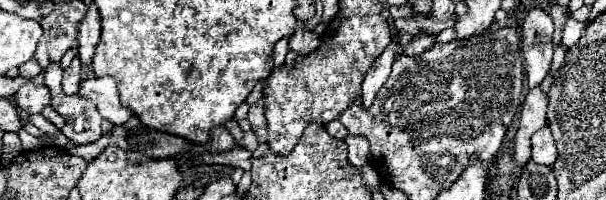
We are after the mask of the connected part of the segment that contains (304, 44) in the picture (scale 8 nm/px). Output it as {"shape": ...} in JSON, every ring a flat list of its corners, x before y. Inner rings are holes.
{"shape":[[299,27,295,29,293,37,289,39,289,49,295,51,295,53,301,53,301,55,307,55,311,51,315,51,321,43,321,37,313,31,299,31]]}

